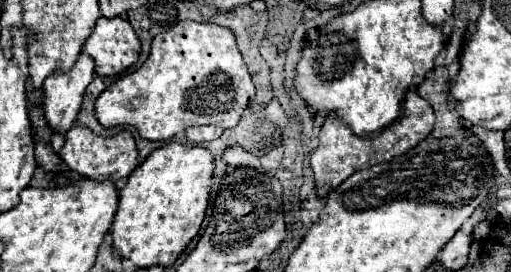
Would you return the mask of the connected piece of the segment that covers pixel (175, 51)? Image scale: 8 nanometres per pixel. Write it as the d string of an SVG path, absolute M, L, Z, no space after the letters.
M183 21L153 39L149 59L137 71L123 75L97 97L95 115L97 121L107 129L117 125L131 125L143 139L167 141L179 131L195 125L219 125L225 129L235 127L253 97L255 87L237 49L235 35L229 29L213 23Z

